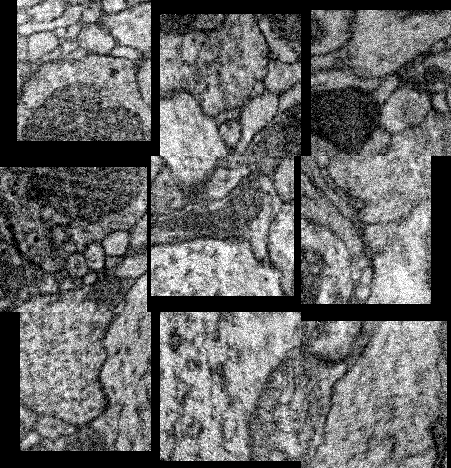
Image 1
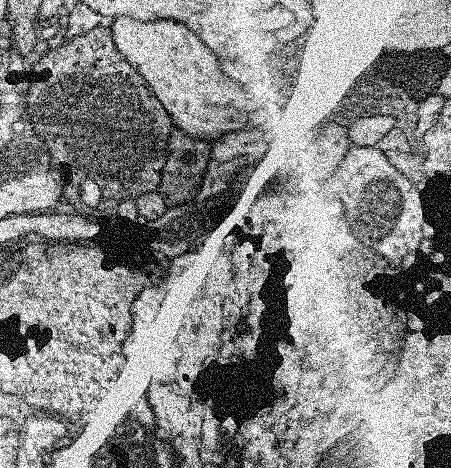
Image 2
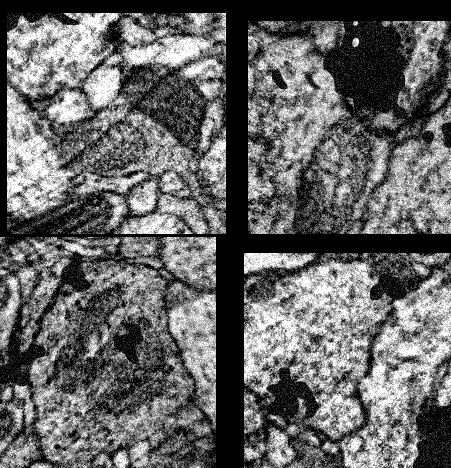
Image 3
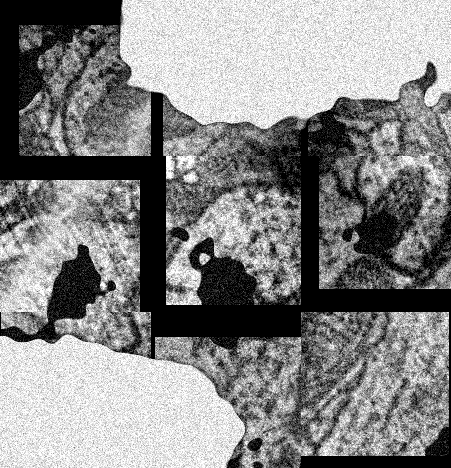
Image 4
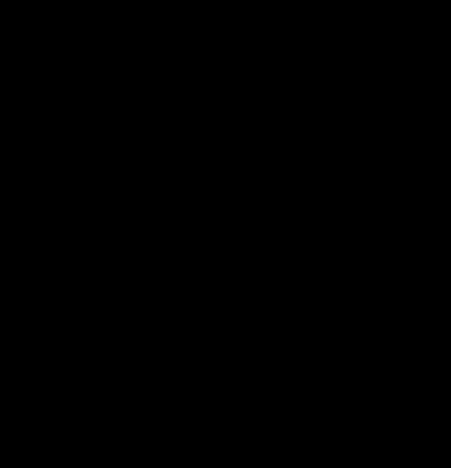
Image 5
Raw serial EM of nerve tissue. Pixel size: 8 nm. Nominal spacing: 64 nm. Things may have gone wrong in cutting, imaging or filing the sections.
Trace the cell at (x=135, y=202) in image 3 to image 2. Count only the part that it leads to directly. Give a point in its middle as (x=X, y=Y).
(x=368, y=130)

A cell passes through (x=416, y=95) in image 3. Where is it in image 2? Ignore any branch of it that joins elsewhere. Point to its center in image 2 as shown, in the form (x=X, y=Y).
(x=386, y=209)

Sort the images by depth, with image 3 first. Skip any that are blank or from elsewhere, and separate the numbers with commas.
3, 4, 1, 2

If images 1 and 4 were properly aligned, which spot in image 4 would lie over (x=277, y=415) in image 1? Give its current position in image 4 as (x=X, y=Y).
(x=325, y=320)

